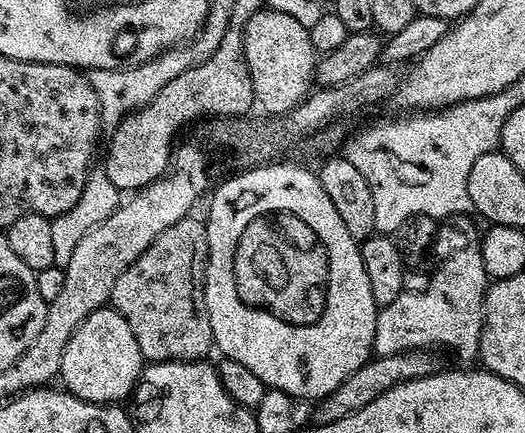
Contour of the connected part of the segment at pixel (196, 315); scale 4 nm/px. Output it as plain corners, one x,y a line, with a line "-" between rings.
186,217
175,221
171,229
163,229
147,249
123,273
119,273
119,281
115,281
115,289
111,289
109,303
131,325
131,333
135,333
135,341
139,345
142,360
149,363
192,363
206,358
210,350
214,350
211,321
207,317
207,301
205,300
205,262
209,260
209,246
204,222
199,218

